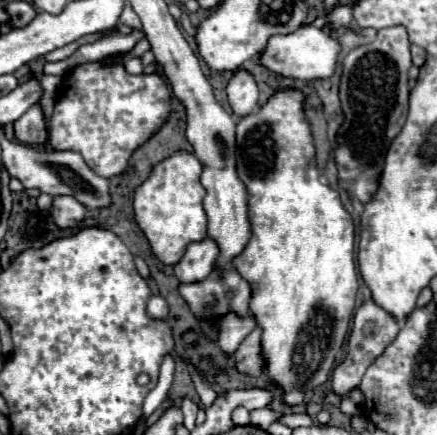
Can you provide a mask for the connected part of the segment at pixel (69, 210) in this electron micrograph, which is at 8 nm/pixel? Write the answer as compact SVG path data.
M55 196L51 216L59 228L69 228L83 220L85 210L87 208L75 196Z

